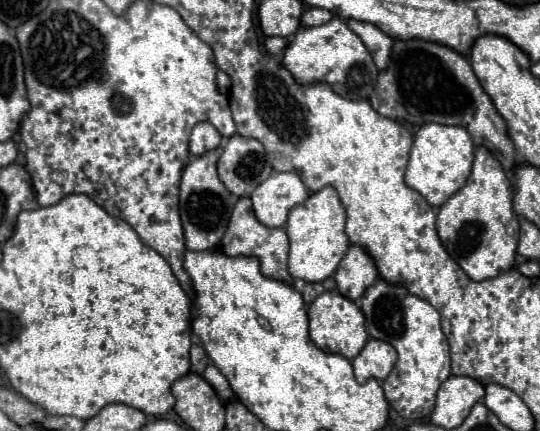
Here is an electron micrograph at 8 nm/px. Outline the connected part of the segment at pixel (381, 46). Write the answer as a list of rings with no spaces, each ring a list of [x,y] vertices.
[[[348,21],[348,27],[360,35],[366,49],[372,53],[376,67],[380,71],[384,71],[390,63],[392,39],[386,33],[380,33],[380,29],[376,29],[376,25],[364,25],[362,21]]]

